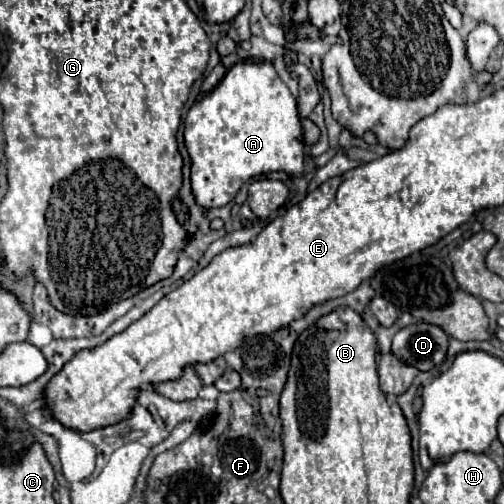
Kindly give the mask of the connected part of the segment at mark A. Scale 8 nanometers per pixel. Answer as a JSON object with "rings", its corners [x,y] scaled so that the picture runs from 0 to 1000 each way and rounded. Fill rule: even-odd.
{"rings":[[[470,125],[419,188],[407,188],[375,216],[367,236],[367,288],[383,319],[379,371],[391,403],[403,411],[450,407],[482,363],[538,339],[565,339],[581,355],[593,355],[601,347],[601,252],[593,240],[589,192],[554,157],[538,125]]]}

